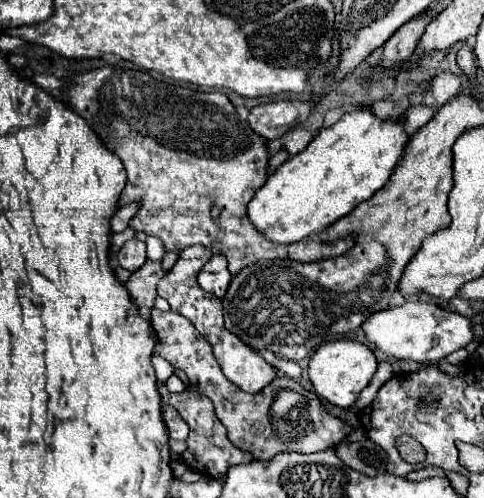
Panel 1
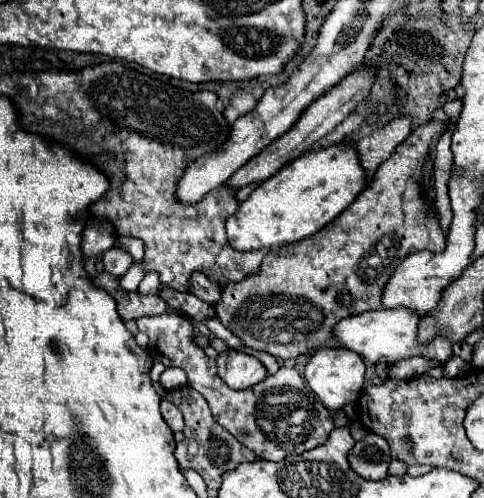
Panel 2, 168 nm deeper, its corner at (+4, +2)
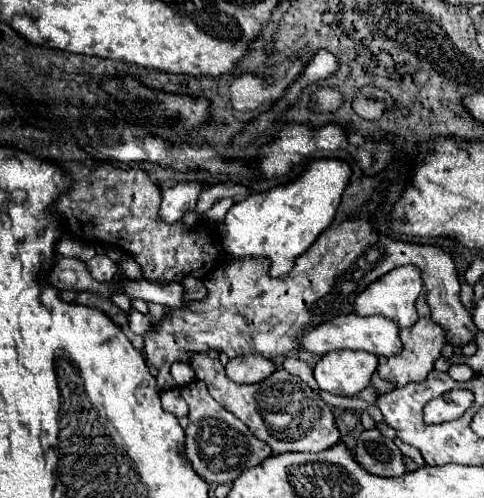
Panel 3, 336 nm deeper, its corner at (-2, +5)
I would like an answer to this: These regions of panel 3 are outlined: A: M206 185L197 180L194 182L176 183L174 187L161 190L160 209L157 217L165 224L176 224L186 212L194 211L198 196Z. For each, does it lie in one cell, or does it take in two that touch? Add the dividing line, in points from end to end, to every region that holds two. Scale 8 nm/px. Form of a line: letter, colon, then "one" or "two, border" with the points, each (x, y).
A: one

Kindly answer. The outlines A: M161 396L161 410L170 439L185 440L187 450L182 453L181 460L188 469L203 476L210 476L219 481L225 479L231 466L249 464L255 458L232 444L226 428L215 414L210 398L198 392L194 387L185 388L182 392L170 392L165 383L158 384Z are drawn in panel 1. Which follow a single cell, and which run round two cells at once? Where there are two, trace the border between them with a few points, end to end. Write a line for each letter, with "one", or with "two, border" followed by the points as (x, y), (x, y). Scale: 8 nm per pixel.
A: two, border (162, 406), (169, 404), (181, 415), (181, 418), (188, 427), (185, 439)

